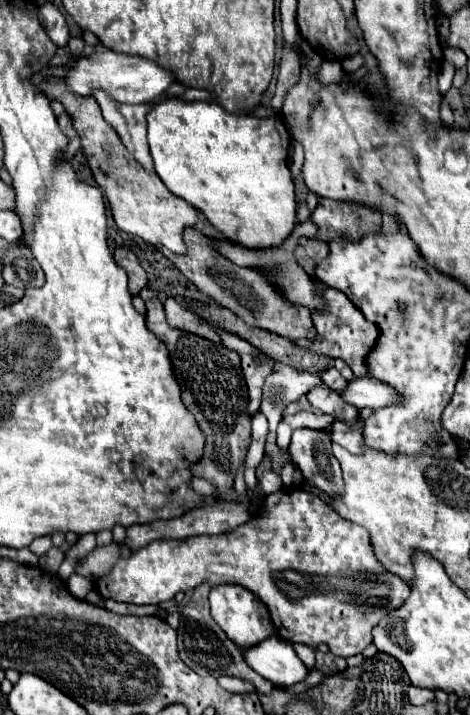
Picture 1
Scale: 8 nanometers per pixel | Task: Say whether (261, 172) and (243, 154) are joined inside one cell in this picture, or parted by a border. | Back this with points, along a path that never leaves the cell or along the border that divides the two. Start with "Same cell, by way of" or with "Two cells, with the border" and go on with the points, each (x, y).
Same cell, by way of (253, 162)

